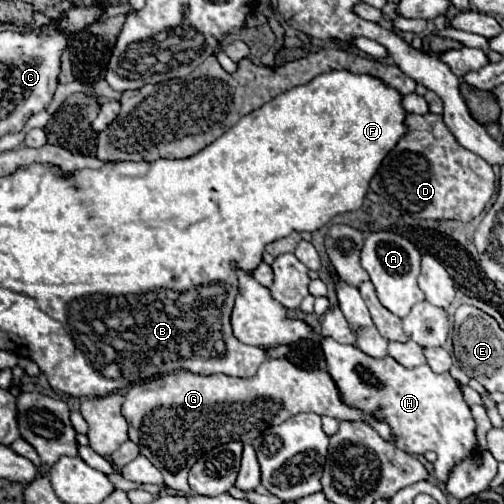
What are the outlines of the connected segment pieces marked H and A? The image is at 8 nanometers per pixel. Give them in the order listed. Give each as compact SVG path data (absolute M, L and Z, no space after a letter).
M322 338L320 344L328 374L340 392L340 400L350 408L358 408L364 414L386 422L392 430L394 444L400 450L408 454L424 454L428 450L436 452L438 460L434 462L434 476L438 482L446 482L450 470L458 462L470 460L480 450L476 440L476 422L462 398L460 384L450 376L450 372L436 374L426 364L404 368L392 356L372 358L360 348L340 344L332 338Z
M372 232L362 248L362 268L370 274L378 300L398 318L404 318L416 302L424 300L424 294L416 284L420 274L420 252L404 236L394 232Z

